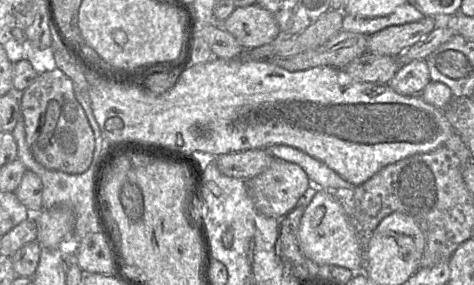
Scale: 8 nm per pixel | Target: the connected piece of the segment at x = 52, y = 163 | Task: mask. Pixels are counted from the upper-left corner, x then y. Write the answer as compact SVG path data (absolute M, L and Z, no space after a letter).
M58 68L40 73L21 95L21 113L26 143L36 162L48 170L68 174L87 171L93 158L95 138L68 76Z

